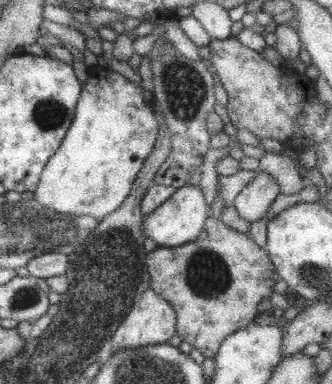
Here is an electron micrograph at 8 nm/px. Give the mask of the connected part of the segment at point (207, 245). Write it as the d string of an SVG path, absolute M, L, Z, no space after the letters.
M209 216L204 221L200 234L192 242L177 247L157 246L145 256L149 289L167 300L175 312L175 335L181 342L187 342L199 350L205 358L214 359L226 336L253 322L258 314L256 304L273 293L274 283L279 278L267 252L244 233L238 233L224 225L220 217Z

